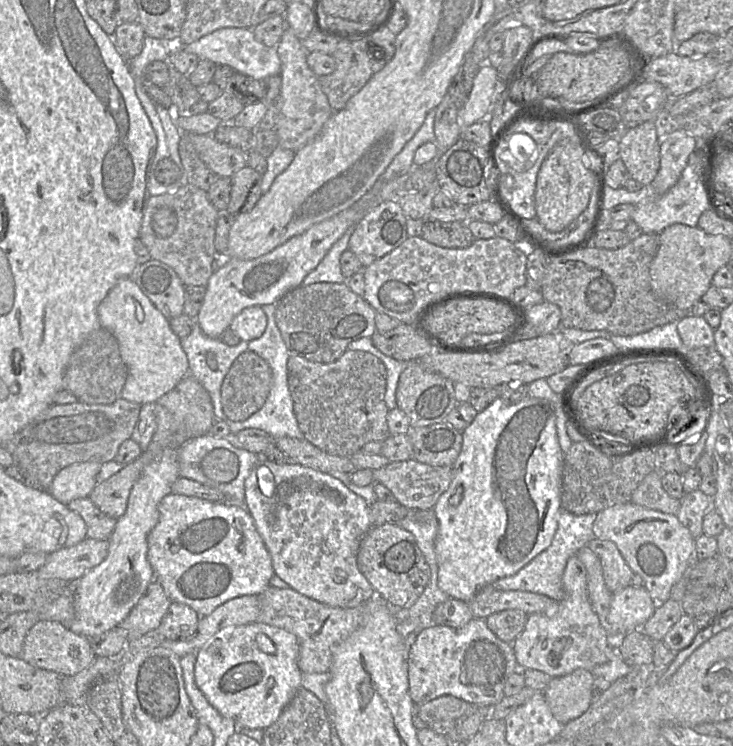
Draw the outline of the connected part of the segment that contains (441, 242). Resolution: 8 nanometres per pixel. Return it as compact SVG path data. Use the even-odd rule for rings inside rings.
M425 220L422 237L426 241L444 248L468 248L475 240L467 221Z

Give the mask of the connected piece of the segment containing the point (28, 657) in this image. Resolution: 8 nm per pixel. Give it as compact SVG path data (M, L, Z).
M40 618L26 635L18 657L37 668L53 671L61 676L71 676L90 666L97 656L91 648L89 638L72 632L57 621Z

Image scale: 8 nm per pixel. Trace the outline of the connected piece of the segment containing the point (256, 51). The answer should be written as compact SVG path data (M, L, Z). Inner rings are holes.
M221 28L182 46L186 52L195 54L199 59L207 59L215 64L228 65L236 72L257 80L278 75L281 71L281 61L276 47L268 47L257 41L252 29Z

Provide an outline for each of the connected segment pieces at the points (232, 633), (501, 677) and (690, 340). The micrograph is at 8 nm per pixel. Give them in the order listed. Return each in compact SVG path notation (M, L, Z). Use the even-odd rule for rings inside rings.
M260 622L239 626L229 626L217 632L196 652L195 682L209 703L223 716L232 719L238 729L263 729L271 726L290 703L297 691L302 688L303 673L298 667L299 643L296 636L282 628ZM263 633L275 646L272 654L267 654L257 646L255 638Z
M472 618L462 627L452 628L432 625L416 637L408 653L409 695L415 705L420 705L443 695L453 695L475 706L492 707L505 696L508 677L520 669L512 643L502 641L487 626L485 619Z
M685 315L678 321L677 330L686 349L714 346L714 328L703 316Z

